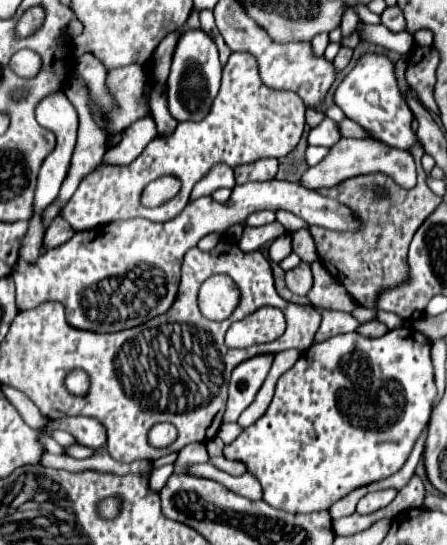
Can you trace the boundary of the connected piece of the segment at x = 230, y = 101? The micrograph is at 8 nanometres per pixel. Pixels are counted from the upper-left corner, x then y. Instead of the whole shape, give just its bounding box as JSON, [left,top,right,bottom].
[59,53,304,231]

